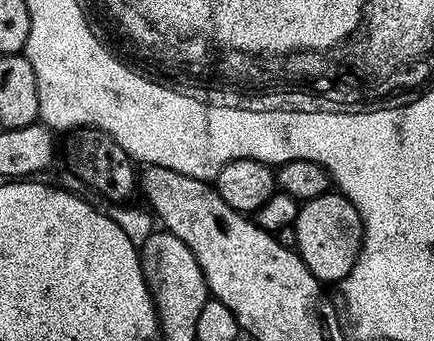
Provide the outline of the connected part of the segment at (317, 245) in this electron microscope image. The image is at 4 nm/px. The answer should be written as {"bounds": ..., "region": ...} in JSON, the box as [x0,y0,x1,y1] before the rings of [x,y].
{"bounds":[296,193,364,284],"region":[[[329,193],[322,197],[303,200],[296,218],[296,246],[300,260],[314,273],[321,284],[339,284],[347,277],[358,261],[360,247],[364,244],[362,217],[355,205],[345,195]]]}

